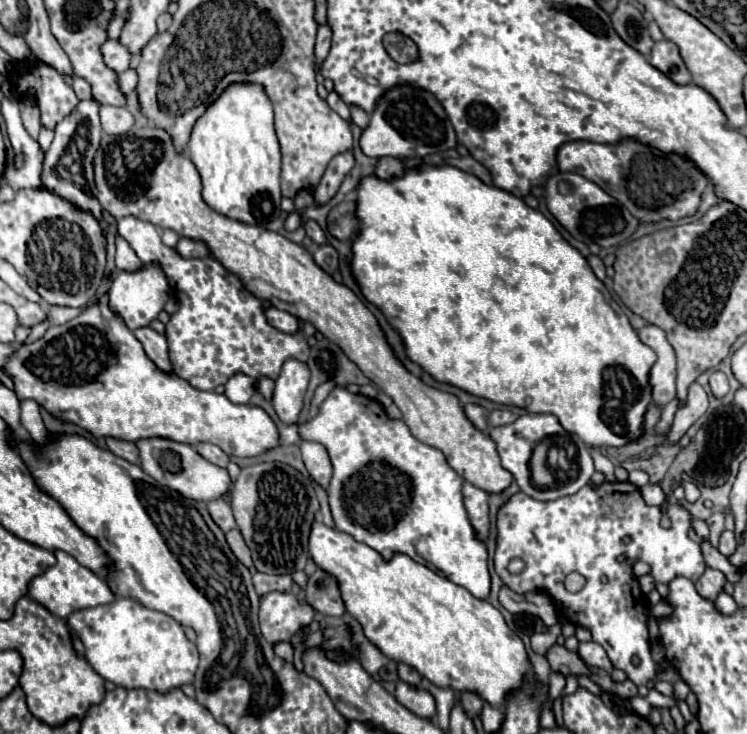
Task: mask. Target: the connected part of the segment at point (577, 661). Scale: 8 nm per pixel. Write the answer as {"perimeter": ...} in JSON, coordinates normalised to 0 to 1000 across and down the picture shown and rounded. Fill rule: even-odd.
{"perimeter":[[[738,879],[735,887],[730,890],[735,906],[740,914],[748,914],[754,920],[791,920],[791,914],[783,909],[783,903],[778,901],[778,895],[767,887],[762,887],[754,879]]]}

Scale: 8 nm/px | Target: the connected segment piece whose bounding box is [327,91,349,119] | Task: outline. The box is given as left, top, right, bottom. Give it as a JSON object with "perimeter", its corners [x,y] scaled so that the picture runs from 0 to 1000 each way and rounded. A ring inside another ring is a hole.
{"perimeter":[[[443,124],[443,127],[438,129],[438,140],[440,140],[440,146],[443,146],[446,151],[451,151],[459,162],[467,162],[467,146],[459,140],[459,135],[451,129],[451,124]]]}

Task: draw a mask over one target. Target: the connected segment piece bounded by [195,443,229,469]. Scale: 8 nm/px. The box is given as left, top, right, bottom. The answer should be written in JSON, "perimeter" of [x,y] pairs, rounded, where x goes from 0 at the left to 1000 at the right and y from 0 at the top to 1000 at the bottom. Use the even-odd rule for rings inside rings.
{"perimeter":[[[264,604],[261,606],[261,614],[269,620],[269,623],[274,623],[277,628],[282,628],[285,634],[290,634],[290,636],[304,636],[304,631],[307,631],[307,623],[290,609],[290,606],[285,606],[285,604]]]}

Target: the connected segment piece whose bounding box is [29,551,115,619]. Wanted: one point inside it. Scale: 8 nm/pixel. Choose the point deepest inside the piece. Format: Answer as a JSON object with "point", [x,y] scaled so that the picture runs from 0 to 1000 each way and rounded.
{"point":[90,798]}

